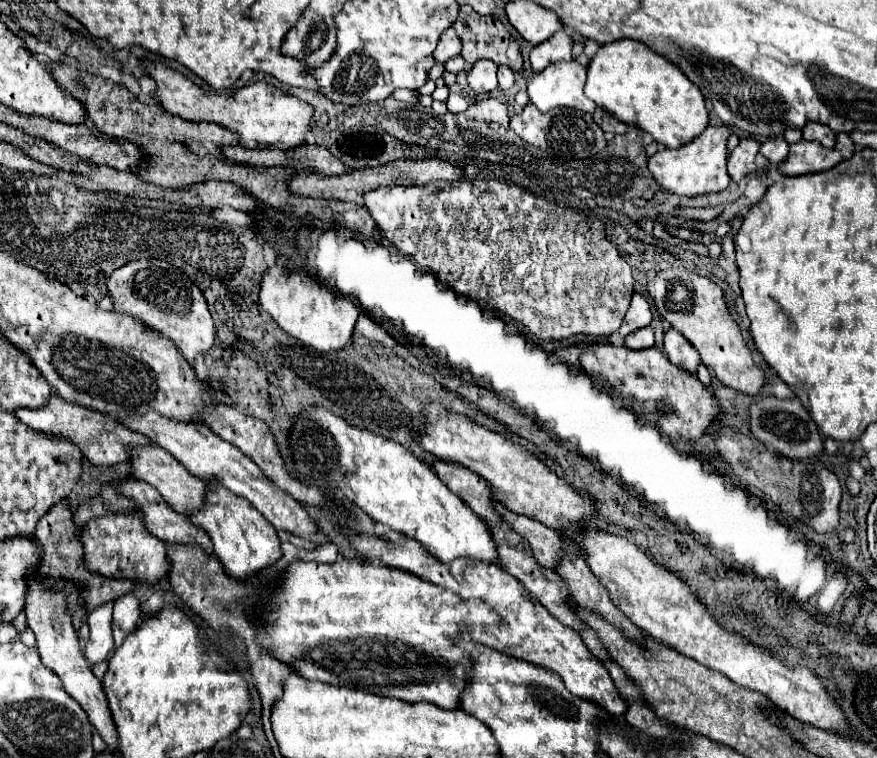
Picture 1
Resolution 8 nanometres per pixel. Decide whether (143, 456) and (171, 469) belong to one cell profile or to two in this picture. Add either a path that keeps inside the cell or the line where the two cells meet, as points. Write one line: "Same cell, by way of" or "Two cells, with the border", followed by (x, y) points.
Same cell, by way of (163, 471)

